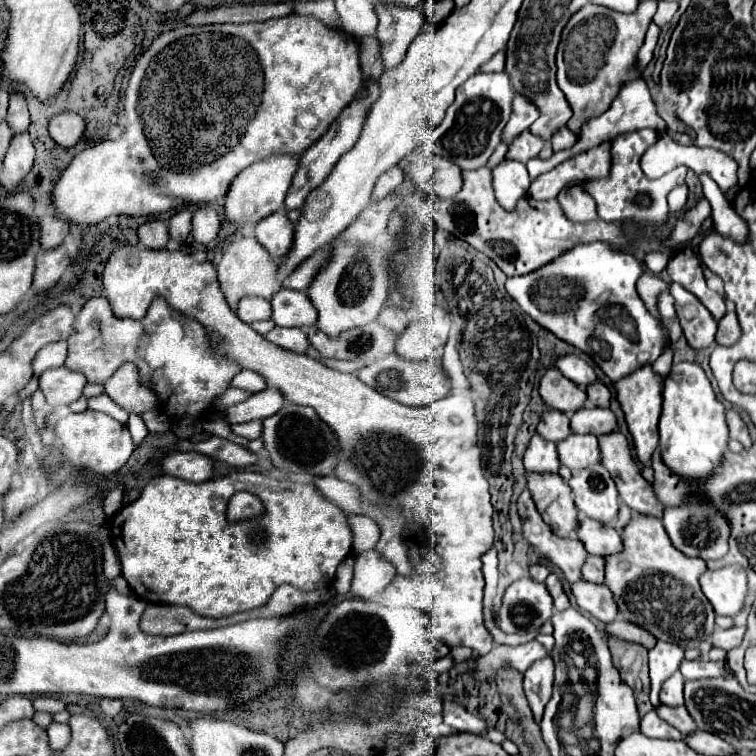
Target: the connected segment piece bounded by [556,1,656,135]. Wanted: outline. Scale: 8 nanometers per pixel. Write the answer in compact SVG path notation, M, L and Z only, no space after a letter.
M640 1L638 11L630 13L630 15L624 15L624 13L612 11L612 9L588 3L564 27L562 41L558 45L558 55L556 55L558 87L562 89L562 93L566 95L568 103L570 103L570 107L574 111L572 119L568 121L568 129L574 135L580 135L580 129L582 129L584 123L588 123L592 117L602 115L610 107L610 103L614 101L614 97L618 95L618 91L622 89L624 83L640 79L640 71L636 67L636 63L638 63L638 51L640 51L640 47L644 43L644 35L646 35L648 23L652 21L654 13L656 13L656 1Z

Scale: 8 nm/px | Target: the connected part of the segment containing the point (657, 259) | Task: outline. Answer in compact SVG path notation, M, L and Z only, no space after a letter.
M650 252L645 257L645 265L654 274L661 273L666 268L669 257L665 253Z

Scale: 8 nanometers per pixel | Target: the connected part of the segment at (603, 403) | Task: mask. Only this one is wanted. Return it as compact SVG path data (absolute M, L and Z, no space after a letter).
M596 381L588 387L588 401L598 407L610 407L610 397L612 397L610 389L600 381Z

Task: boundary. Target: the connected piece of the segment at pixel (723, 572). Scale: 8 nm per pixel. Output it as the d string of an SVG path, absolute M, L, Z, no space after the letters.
M728 565L716 571L706 571L700 585L716 615L738 615L746 609L748 577L740 565Z

